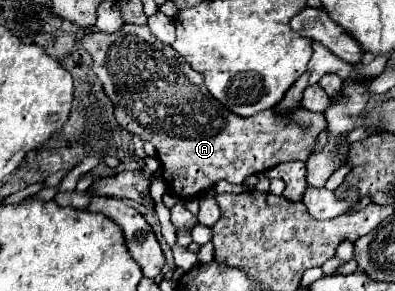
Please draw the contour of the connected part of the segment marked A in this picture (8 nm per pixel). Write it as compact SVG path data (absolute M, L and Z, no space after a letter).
M123 24L119 32L107 34L97 28L89 28L81 36L83 48L93 56L93 70L101 80L105 94L115 104L117 122L127 128L131 134L149 140L157 148L157 158L161 162L163 180L169 190L177 196L191 198L199 192L209 190L217 180L227 180L233 184L243 184L249 174L261 174L281 162L289 160L307 160L317 134L325 128L325 118L313 114L305 108L295 110L291 118L281 118L273 110L259 112L251 118L241 118L229 112L219 100L215 100L203 84L203 76L197 74L185 58L175 52L169 44L157 40L149 26Z

